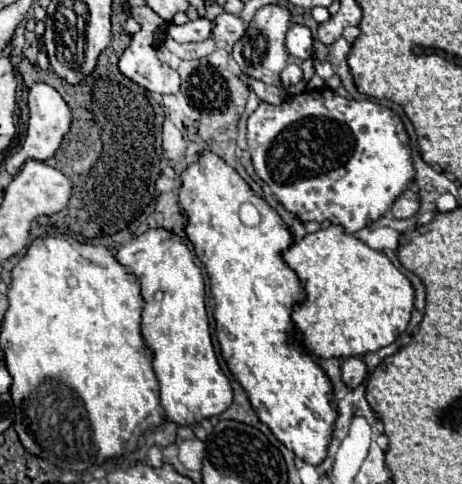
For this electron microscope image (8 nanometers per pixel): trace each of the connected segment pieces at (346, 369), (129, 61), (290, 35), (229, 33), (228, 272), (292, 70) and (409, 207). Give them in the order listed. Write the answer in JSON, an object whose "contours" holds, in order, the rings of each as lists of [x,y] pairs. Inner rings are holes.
{"contours":[[[[348,357],[342,363],[342,379],[348,387],[358,387],[364,379],[366,379],[368,371],[366,371],[366,363],[362,357]]],[[[136,7],[136,21],[140,21],[140,31],[132,35],[132,43],[130,47],[124,51],[124,55],[120,57],[118,61],[118,67],[120,71],[132,79],[134,83],[146,87],[148,91],[152,93],[160,93],[160,95],[166,95],[166,93],[178,93],[178,87],[180,87],[180,77],[178,73],[168,67],[166,63],[162,63],[158,57],[156,57],[156,51],[152,47],[152,41],[154,41],[154,33],[162,21],[160,15],[154,15],[154,11],[150,11],[150,7]]],[[[292,23],[290,31],[286,33],[286,49],[290,55],[298,59],[310,59],[312,55],[312,31],[308,25],[302,23]]],[[[222,13],[214,19],[214,41],[218,43],[226,43],[226,45],[234,45],[238,43],[238,39],[242,39],[242,35],[246,33],[244,21],[236,15],[230,13]]],[[[208,151],[202,153],[200,159],[182,173],[180,207],[188,215],[186,235],[192,241],[194,253],[200,257],[210,279],[210,291],[216,301],[216,337],[228,369],[244,387],[260,421],[272,429],[276,439],[306,463],[320,465],[326,459],[328,445],[332,441],[338,409],[332,401],[332,383],[322,367],[318,367],[316,359],[306,353],[306,349],[302,349],[302,343],[298,339],[292,339],[294,347],[290,347],[290,331],[292,337],[296,337],[292,309],[296,303],[302,303],[306,299],[306,293],[300,285],[298,275],[282,259],[282,247],[288,247],[292,243],[292,235],[286,223],[264,199],[254,195],[254,191],[230,165],[226,165],[218,155]],[[242,203],[252,203],[258,207],[262,215],[258,227],[242,225],[238,217],[238,209]]],[[[290,63],[284,71],[282,71],[282,83],[284,85],[296,85],[298,81],[302,81],[302,69],[298,67],[298,65],[294,65],[294,63]]],[[[412,189],[404,191],[398,201],[392,205],[392,215],[396,219],[408,219],[420,211],[420,195]]]]}

